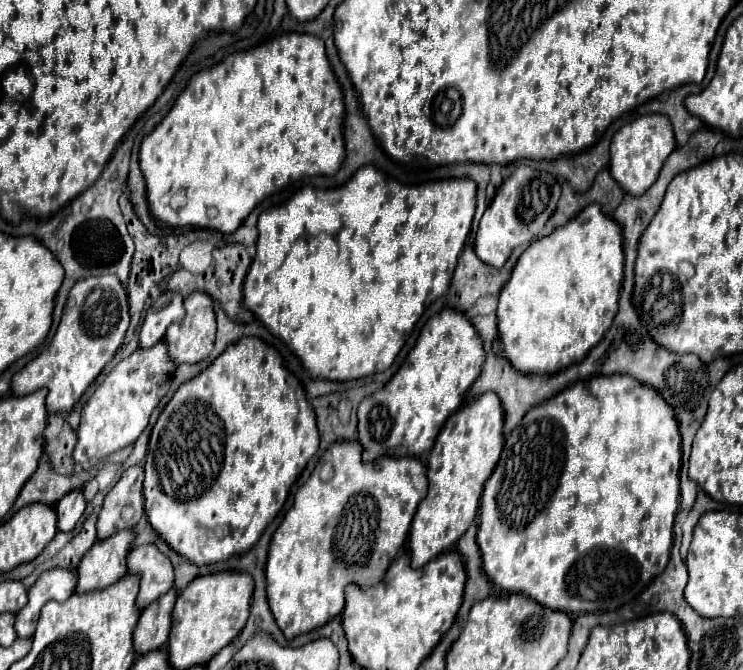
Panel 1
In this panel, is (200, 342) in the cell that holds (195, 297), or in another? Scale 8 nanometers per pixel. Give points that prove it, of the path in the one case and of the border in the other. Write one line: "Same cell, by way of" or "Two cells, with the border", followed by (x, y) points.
Same cell, by way of (200, 315)

